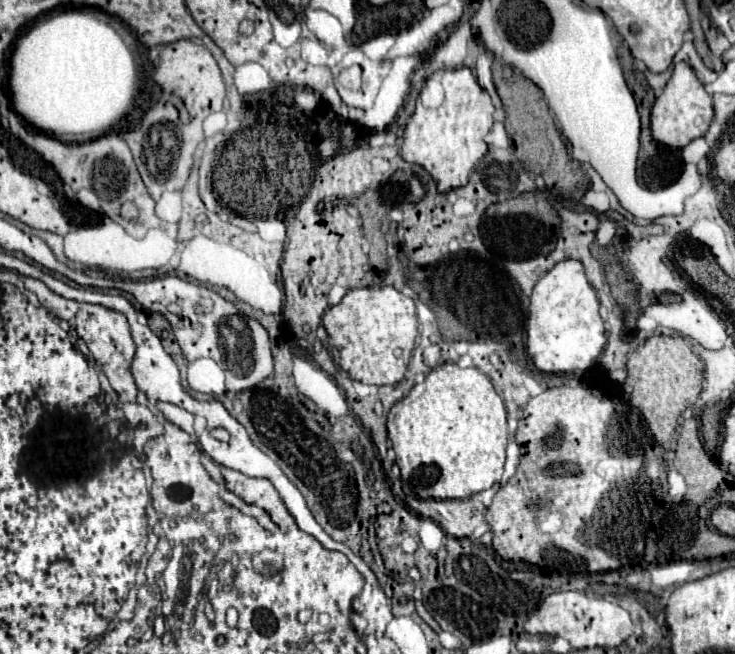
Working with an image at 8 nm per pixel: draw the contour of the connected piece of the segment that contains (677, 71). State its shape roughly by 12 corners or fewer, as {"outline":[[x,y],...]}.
{"outline":[[687,62],[651,110],[659,144],[685,148],[713,118],[713,100]]}

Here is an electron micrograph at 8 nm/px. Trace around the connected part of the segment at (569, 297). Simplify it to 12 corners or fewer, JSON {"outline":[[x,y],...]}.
{"outline":[[579,260],[533,288],[527,352],[543,372],[589,368],[607,342]]}

